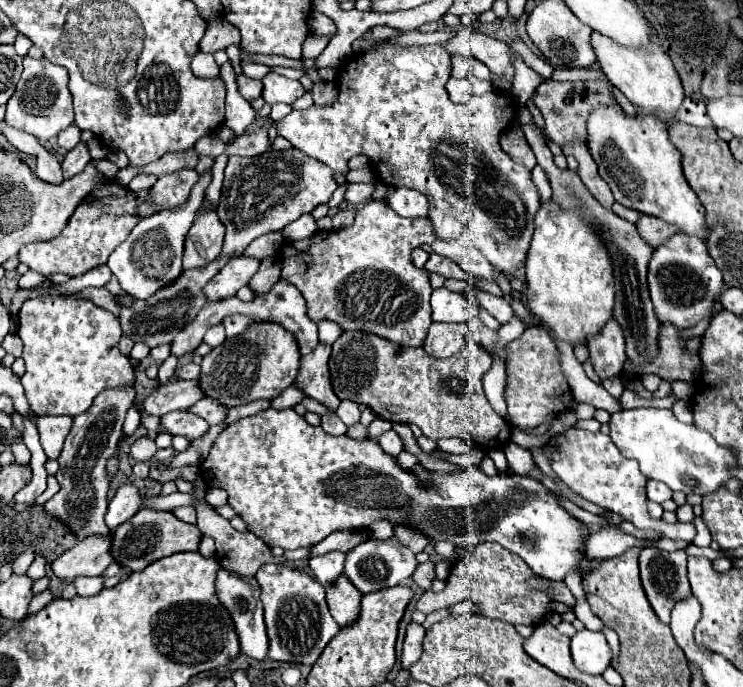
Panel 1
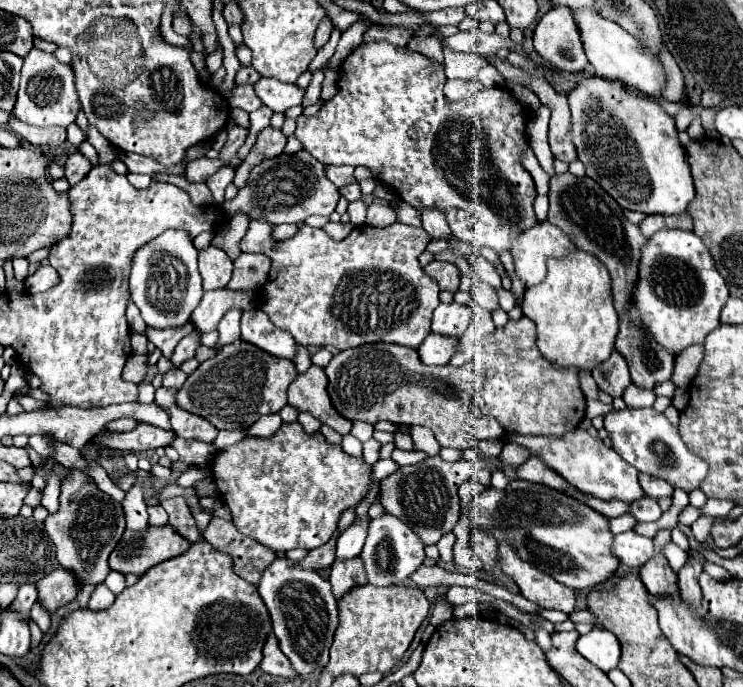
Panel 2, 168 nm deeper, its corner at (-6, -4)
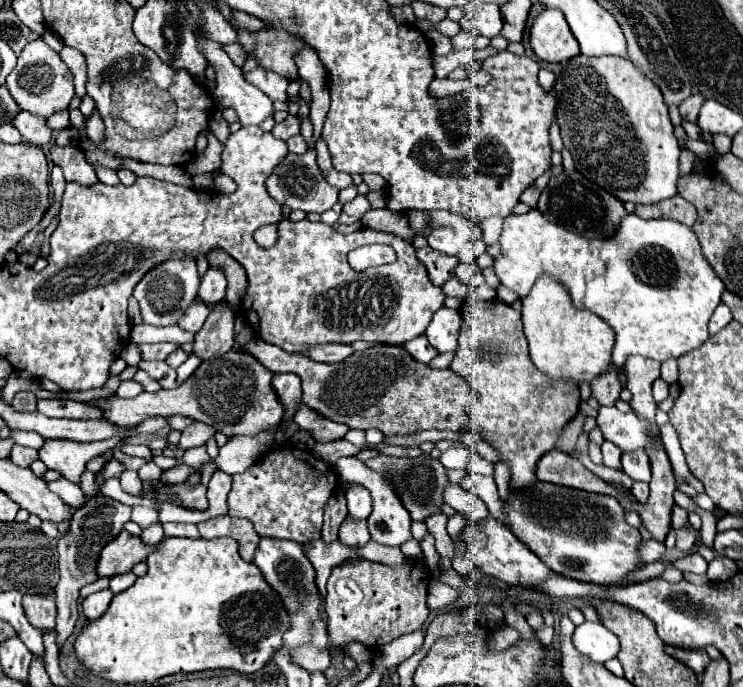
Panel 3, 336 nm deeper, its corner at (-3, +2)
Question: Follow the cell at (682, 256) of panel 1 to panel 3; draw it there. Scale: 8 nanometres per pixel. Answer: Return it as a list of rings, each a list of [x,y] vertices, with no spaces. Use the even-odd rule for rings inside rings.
[[[532,209],[526,215],[510,215],[504,219],[500,245],[502,253],[494,261],[494,271],[500,277],[500,283],[524,297],[542,273],[560,279],[570,291],[574,307],[590,309],[614,329],[616,345],[612,349],[612,363],[616,367],[622,367],[628,355],[644,355],[662,363],[700,347],[708,339],[710,317],[720,305],[726,289],[708,259],[702,255],[694,231],[672,219],[644,221],[632,213],[626,221],[622,221],[618,237],[590,241],[554,225],[552,221],[546,221],[538,209]]]

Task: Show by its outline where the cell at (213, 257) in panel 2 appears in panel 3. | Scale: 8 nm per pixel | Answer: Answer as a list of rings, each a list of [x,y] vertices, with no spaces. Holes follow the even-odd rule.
[[[210,267],[204,277],[202,285],[198,289],[198,297],[204,301],[222,301],[226,293],[226,275],[218,267]]]

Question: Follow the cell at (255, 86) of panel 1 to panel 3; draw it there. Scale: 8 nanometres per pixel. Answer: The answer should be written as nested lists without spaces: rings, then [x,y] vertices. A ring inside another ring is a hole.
[[[240,43],[226,45],[226,53],[228,53],[228,57],[230,57],[238,67],[244,67],[244,63],[246,63],[246,51],[242,49]]]

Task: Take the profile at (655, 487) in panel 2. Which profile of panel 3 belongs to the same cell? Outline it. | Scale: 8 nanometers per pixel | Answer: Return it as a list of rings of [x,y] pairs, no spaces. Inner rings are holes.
[[[622,453],[622,469],[634,481],[650,483],[650,479],[652,479],[650,459],[646,453]]]

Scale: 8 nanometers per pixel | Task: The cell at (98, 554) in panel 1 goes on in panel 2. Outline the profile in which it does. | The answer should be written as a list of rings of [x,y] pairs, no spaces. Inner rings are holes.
[[[57,569],[57,571],[51,571],[49,575],[45,575],[37,583],[37,595],[39,595],[37,599],[51,615],[57,609],[61,609],[63,605],[67,605],[69,601],[73,601],[77,597],[79,589],[81,587],[77,585],[77,577],[71,571]]]

